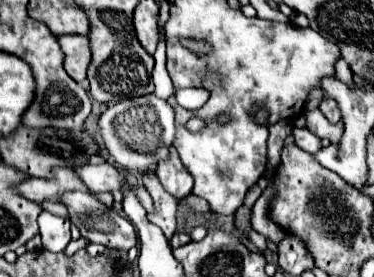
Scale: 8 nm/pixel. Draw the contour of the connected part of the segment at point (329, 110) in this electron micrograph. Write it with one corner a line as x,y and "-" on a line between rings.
327,96
321,98
321,102
319,102
319,110
321,110
321,112
327,116
327,120
333,122
333,124
337,124
337,122
341,120
341,114
339,114
339,108
337,108
337,102
331,100
331,98
327,98

